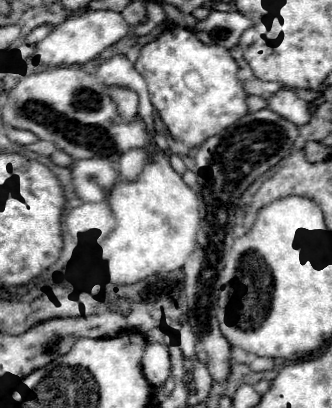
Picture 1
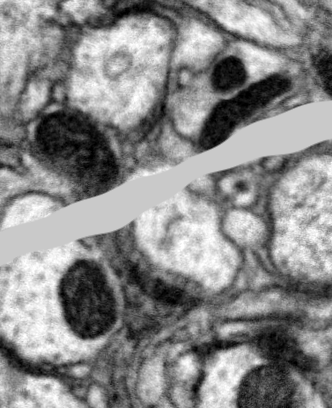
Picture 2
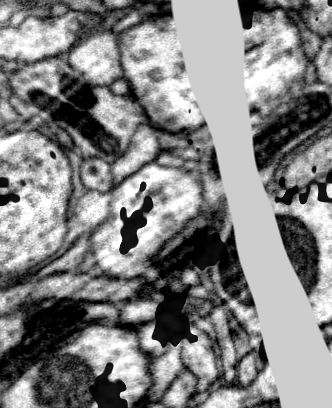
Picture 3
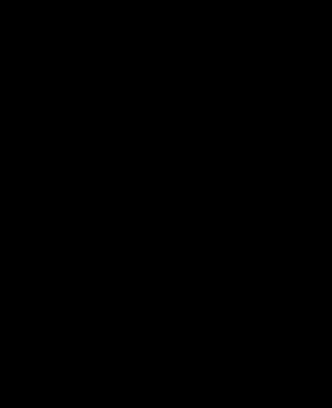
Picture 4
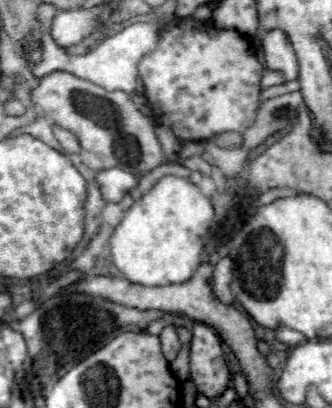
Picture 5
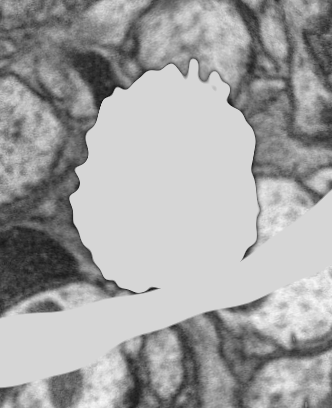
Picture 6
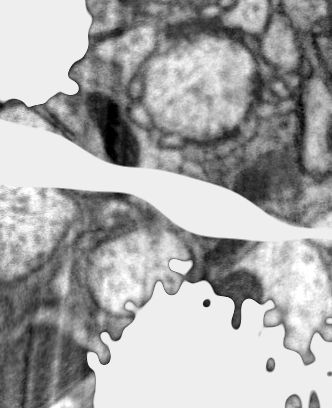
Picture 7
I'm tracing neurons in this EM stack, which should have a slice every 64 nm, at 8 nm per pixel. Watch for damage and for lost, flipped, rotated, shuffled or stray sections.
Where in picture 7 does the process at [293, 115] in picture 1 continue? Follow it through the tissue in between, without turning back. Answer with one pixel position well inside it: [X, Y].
[281, 44]

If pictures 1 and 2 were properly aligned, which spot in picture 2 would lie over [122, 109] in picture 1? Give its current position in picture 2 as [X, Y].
[197, 88]

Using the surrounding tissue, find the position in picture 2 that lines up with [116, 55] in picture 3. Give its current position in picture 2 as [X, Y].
[177, 40]

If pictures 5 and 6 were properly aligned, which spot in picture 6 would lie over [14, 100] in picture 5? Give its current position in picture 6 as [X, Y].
[9, 41]

